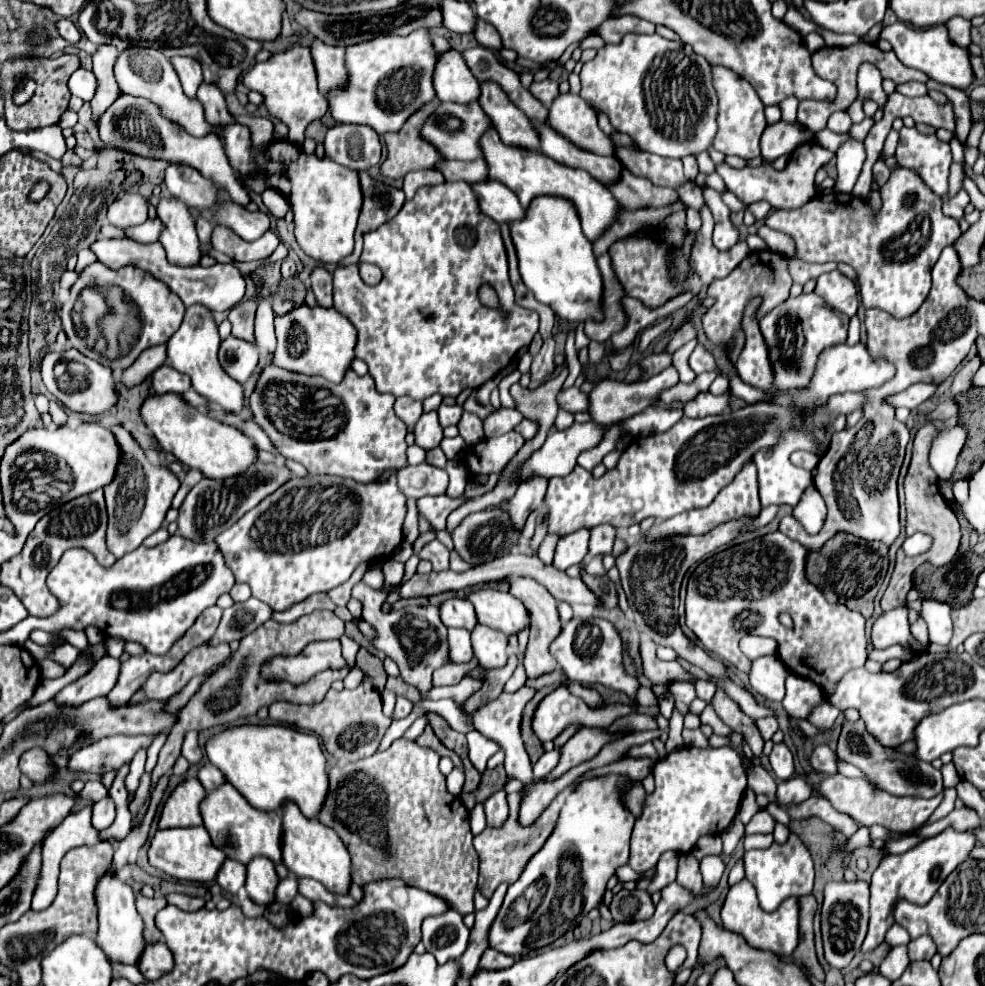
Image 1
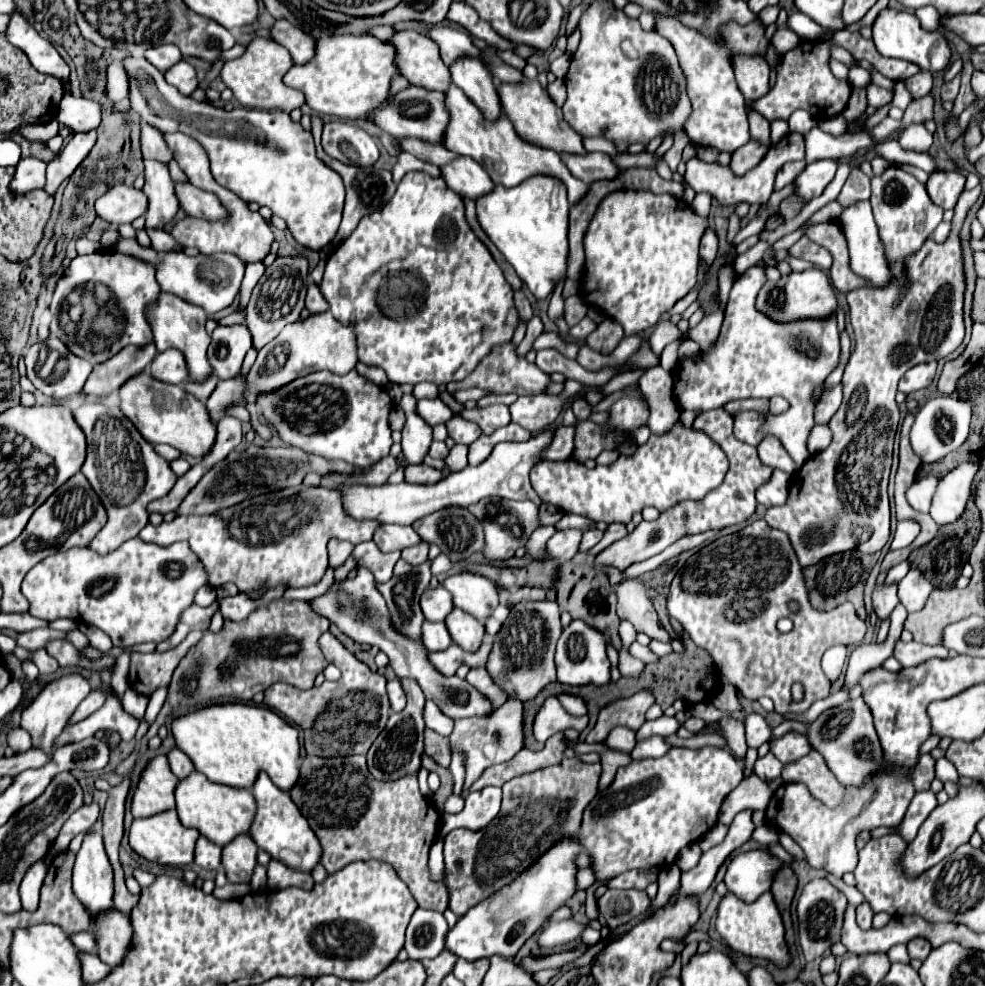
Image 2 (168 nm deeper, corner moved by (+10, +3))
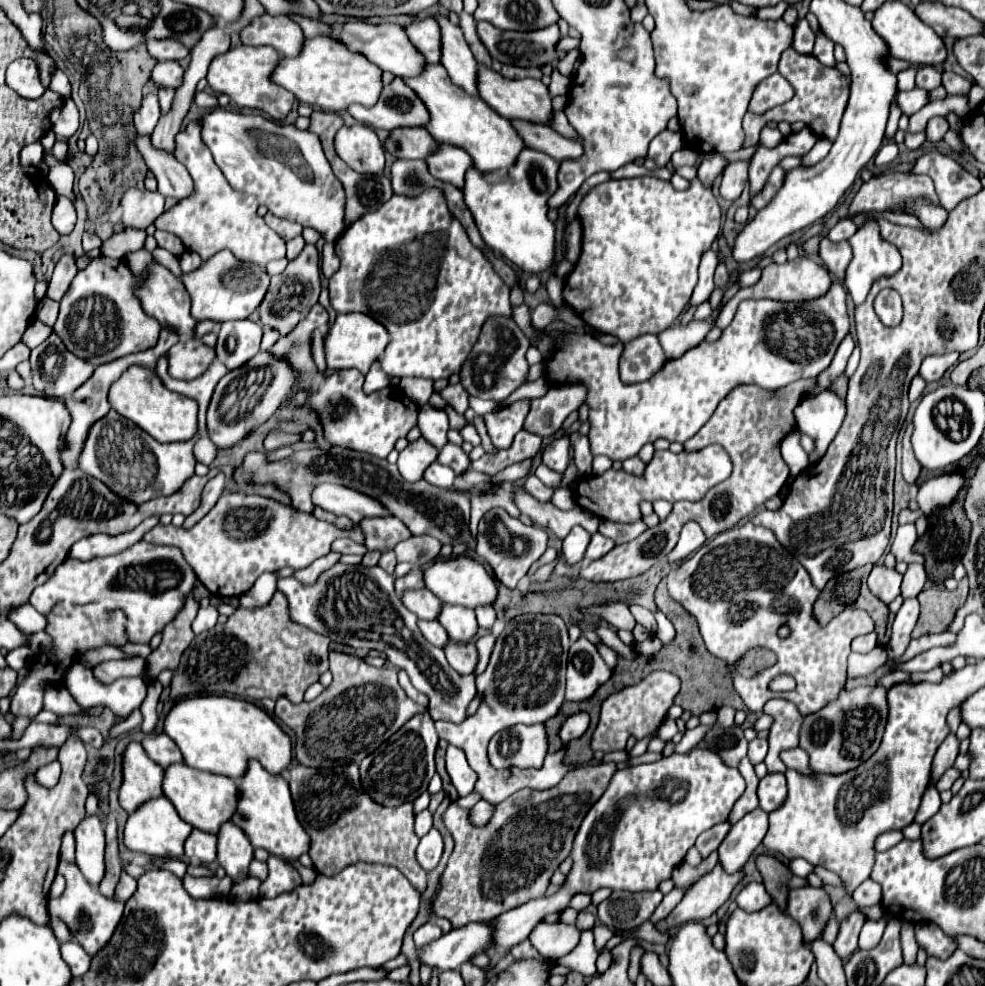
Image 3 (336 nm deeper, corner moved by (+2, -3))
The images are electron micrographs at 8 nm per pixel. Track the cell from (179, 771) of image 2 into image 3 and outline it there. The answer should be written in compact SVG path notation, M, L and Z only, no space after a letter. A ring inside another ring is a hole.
M157 733L157 735L147 735L143 737L143 747L147 751L147 755L159 763L161 767L169 767L173 763L181 763L183 755L179 751L179 747L173 743L173 739L169 739L169 735L165 733Z

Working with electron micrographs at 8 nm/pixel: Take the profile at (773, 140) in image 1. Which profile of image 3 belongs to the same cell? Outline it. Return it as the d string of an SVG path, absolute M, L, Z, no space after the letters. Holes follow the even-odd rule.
M733 161L725 167L721 177L721 195L725 199L739 199L749 179L749 161Z

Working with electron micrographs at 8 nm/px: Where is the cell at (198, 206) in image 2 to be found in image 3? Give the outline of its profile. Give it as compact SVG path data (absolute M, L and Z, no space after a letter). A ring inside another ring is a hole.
M139 135L135 145L137 145L139 153L143 155L147 167L155 175L155 179L159 183L157 191L163 197L173 197L175 201L181 201L181 199L187 199L193 195L193 191L195 191L193 179L189 177L185 167L173 155L165 155L165 151L153 149L149 137Z

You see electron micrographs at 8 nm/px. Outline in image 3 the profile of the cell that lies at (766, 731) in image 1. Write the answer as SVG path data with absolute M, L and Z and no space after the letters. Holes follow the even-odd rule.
M753 739L749 743L749 755L747 755L751 759L751 763L753 765L761 763L765 759L765 755L767 755L767 739Z

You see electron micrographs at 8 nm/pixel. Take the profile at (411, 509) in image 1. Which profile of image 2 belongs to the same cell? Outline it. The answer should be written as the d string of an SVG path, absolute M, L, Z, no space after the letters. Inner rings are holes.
M403 395L399 401L399 407L407 415L407 423L403 427L403 441L401 441L401 453L405 459L401 459L399 469L389 477L389 483L401 483L405 481L405 467L407 465L419 465L423 463L429 445L431 445L431 427L415 413L415 397L413 395Z

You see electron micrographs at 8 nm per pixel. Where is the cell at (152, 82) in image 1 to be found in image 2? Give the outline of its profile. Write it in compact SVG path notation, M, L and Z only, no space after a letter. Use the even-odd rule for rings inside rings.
M143 57L125 59L125 69L129 73L129 85L131 85L131 109L141 117L141 121L155 125L163 133L181 131L193 137L195 141L199 141L209 155L211 173L215 181L225 189L233 191L235 195L239 195L245 203L255 201L259 205L267 205L273 211L273 215L287 221L289 231L293 233L297 243L313 251L319 251L321 247L333 241L341 223L345 189L339 173L329 169L321 159L317 159L313 135L309 131L305 131L299 123L295 123L287 113L281 113L281 111L259 111L259 109L247 109L247 107L225 111L215 103L195 101L191 97L185 97L177 89L173 89L173 85L169 85L163 79L163 73L157 71Z

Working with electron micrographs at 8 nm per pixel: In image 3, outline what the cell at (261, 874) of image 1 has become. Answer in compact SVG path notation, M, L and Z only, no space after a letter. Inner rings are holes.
M229 821L221 827L221 835L217 835L217 861L233 881L249 877L253 851L247 835L235 823Z

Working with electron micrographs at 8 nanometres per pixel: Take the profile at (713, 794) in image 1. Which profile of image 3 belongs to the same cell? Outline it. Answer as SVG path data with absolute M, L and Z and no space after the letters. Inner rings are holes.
M701 747L691 749L689 753L683 753L683 755L671 755L671 757L659 759L655 763L619 769L613 775L611 785L607 787L605 795L601 795L601 799L593 805L593 809L589 809L589 813L585 815L577 831L577 839L571 851L573 869L567 875L567 883L563 885L563 889L551 897L533 899L517 909L511 909L499 915L495 919L497 929L499 929L495 947L511 949L513 945L519 945L521 941L529 939L535 925L541 923L545 915L561 913L569 905L569 899L575 893L595 893L601 887L629 889L629 891L655 891L661 881L671 877L671 871L683 861L685 853L695 845L695 839L703 831L711 829L717 823L727 821L733 805L743 795L743 791L745 791L745 779L741 777L739 769L725 765L717 753L713 753L711 749L701 749ZM671 781L679 783L681 789L667 791L667 785Z

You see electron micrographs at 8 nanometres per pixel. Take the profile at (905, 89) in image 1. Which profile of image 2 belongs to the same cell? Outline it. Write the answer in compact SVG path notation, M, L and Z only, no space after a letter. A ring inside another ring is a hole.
M919 71L917 75L905 79L905 83L907 83L907 89L913 93L913 97L923 97L931 91L933 79L931 79L929 71Z

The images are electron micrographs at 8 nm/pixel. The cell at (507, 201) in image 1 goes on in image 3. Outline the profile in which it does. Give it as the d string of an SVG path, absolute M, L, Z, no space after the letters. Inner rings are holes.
M439 143L437 155L431 155L427 159L427 165L435 179L463 189L465 173L469 171L469 167L473 167L473 159L459 147L443 147Z

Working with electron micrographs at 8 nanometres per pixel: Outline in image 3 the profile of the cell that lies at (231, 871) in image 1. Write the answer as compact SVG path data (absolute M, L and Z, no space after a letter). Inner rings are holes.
M193 829L193 835L185 843L185 857L201 865L211 865L217 859L217 837Z

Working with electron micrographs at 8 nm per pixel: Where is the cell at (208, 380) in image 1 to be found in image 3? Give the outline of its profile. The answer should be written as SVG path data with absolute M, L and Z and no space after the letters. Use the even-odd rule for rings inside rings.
M141 249L141 251L135 251L135 253L129 253L125 257L129 261L129 267L135 271L135 273L143 273L145 269L149 269L149 277L145 279L145 283L137 289L137 297L141 299L143 303L143 309L147 315L151 315L153 319L157 319L163 327L171 329L173 333L177 333L179 337L189 337L193 339L195 337L195 327L197 327L197 319L191 317L189 309L191 309L191 303L189 303L189 293L185 291L185 287L181 287L181 281L169 271L165 269L163 265L155 263L151 253Z

